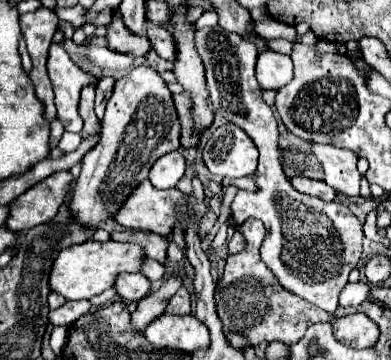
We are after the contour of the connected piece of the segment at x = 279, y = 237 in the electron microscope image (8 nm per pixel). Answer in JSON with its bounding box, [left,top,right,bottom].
[197,26,363,312]

